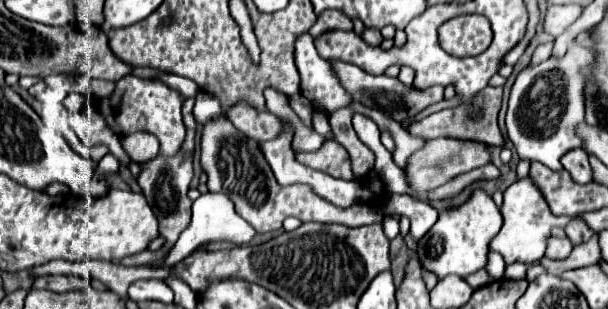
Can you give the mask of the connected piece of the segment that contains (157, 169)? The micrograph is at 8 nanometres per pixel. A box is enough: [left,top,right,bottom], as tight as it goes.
[115,98,197,266]

